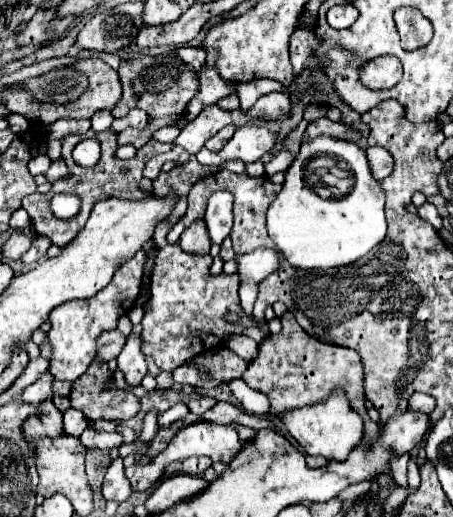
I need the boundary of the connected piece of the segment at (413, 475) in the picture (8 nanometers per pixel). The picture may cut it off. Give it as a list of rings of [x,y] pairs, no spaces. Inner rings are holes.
[[[416,458],[408,460],[408,486],[410,490],[416,490],[420,486],[420,472],[416,466]]]

